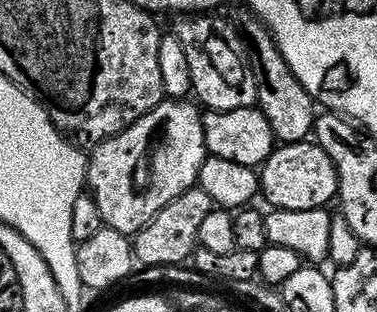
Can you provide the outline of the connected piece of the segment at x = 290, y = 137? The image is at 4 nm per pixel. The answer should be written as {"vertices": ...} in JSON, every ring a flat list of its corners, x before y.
{"vertices":[[258,19,250,20,241,25,241,36,257,87,257,107,265,115,276,142,288,145,294,141,308,140,315,127,317,102,311,98,309,91,305,91,305,87,301,87,297,75,289,71,289,63,285,63,285,57,281,55,267,26]]}

